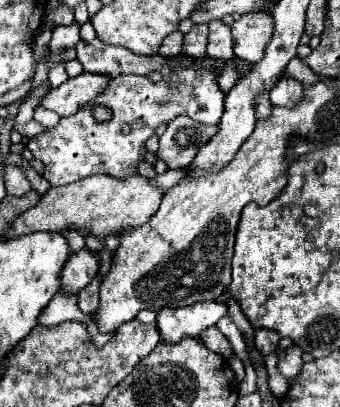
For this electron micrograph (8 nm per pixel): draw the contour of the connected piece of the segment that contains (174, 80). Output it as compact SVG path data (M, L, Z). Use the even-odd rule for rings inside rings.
M204 56L204 58L194 58L184 68L174 68L170 76L162 78L160 82L152 84L148 76L134 76L134 74L118 74L110 78L108 86L96 96L96 100L90 100L86 106L82 106L76 114L68 118L60 118L60 122L54 128L46 128L42 134L30 138L26 148L34 154L36 160L44 164L44 178L50 182L50 186L66 186L72 182L78 182L80 178L86 178L90 174L110 174L116 178L126 178L136 174L136 166L140 160L144 160L146 148L144 142L154 134L154 130L160 124L168 124L176 116L188 116L200 124L218 124L222 110L224 110L224 98L226 94L218 86L218 74L220 66L216 64L218 60ZM104 104L112 110L112 120L110 122L96 122L92 116L92 108Z

